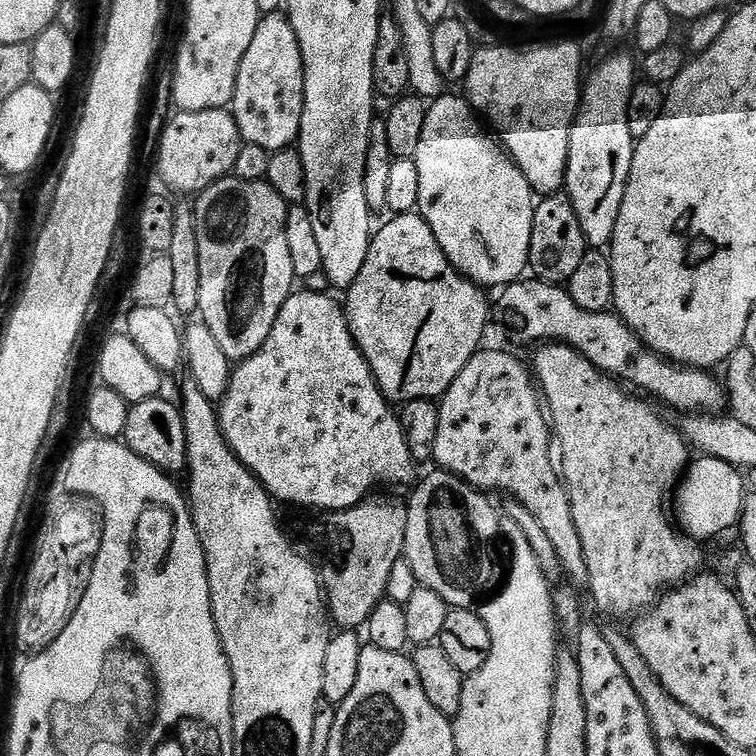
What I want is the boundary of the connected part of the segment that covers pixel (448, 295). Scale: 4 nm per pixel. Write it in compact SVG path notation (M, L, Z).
M396 214L391 217L389 224L384 224L375 229L372 241L368 247L366 254L366 262L362 262L362 274L358 274L358 278L354 278L354 282L346 290L348 301L343 301L342 307L344 315L348 318L348 325L352 331L352 336L356 340L360 353L366 358L366 362L372 368L372 373L376 376L378 386L382 390L382 394L393 406L403 406L414 402L415 400L431 400L443 397L448 391L448 387L454 382L454 378L458 378L458 374L462 374L462 370L466 366L466 362L470 362L470 358L475 352L481 351L484 340L484 331L488 328L488 296L489 293L481 288L479 284L475 284L473 280L465 280L461 276L459 270L450 262L450 258L446 258L446 254L442 254L442 246L438 246L438 238L434 238L434 230L430 230L430 226L419 214Z

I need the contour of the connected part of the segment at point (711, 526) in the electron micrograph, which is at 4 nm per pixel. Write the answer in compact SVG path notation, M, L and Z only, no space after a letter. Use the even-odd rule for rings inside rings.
M701 455L689 463L675 493L674 520L691 540L705 542L737 527L744 509L744 480L741 469L713 456ZM700 459L700 460L696 460Z

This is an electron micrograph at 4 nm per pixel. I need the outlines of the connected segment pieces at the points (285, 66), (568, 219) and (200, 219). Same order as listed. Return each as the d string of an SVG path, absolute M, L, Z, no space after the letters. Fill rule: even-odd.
M283 11L261 15L258 30L254 30L254 38L246 50L246 58L242 58L242 66L238 66L238 82L230 105L232 117L238 122L240 139L244 144L262 146L271 153L293 147L300 139L303 109L304 63L298 34L294 34L294 26Z
M553 194L543 202L537 203L534 210L534 230L530 230L528 259L528 267L535 279L545 280L548 284L567 285L577 273L583 256L589 250L586 238L582 234L582 222L578 222L578 213L568 201L567 195Z
M225 178L199 193L195 201L198 230L198 258L202 266L202 290L198 316L222 345L226 358L233 362L249 360L270 338L278 310L294 291L294 266L290 266L290 249L286 243L286 214L290 205L267 182L246 182Z

